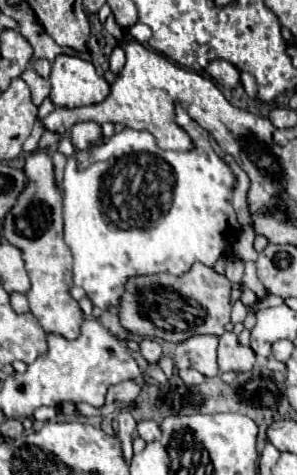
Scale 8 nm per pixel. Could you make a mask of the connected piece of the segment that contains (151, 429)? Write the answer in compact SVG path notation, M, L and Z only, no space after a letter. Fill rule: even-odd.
M141 421L141 423L137 425L137 431L139 431L139 435L141 435L147 443L161 439L161 429L159 429L159 425L157 425L155 421Z

